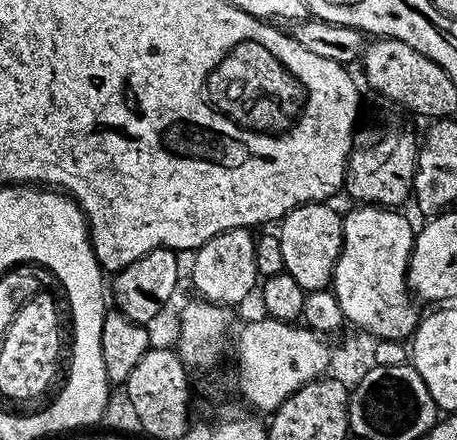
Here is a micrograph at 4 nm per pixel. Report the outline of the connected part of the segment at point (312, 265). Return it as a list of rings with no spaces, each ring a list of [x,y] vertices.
[[[304,202],[280,219],[279,237],[283,248],[285,273],[289,274],[304,290],[330,289],[335,264],[343,248],[345,224],[342,215],[336,214],[325,202]]]

